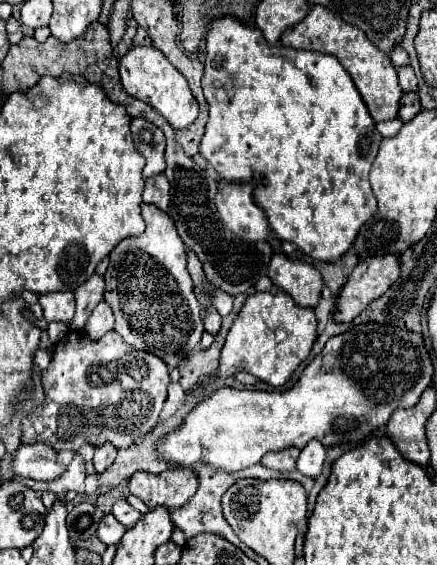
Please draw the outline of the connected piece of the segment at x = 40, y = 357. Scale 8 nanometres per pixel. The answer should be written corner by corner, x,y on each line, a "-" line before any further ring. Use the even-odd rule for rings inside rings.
51,346
51,348
39,348
35,354
35,366
39,368
39,370
47,370
49,368
49,364
51,364
51,360
53,360
53,350
55,350
55,346

